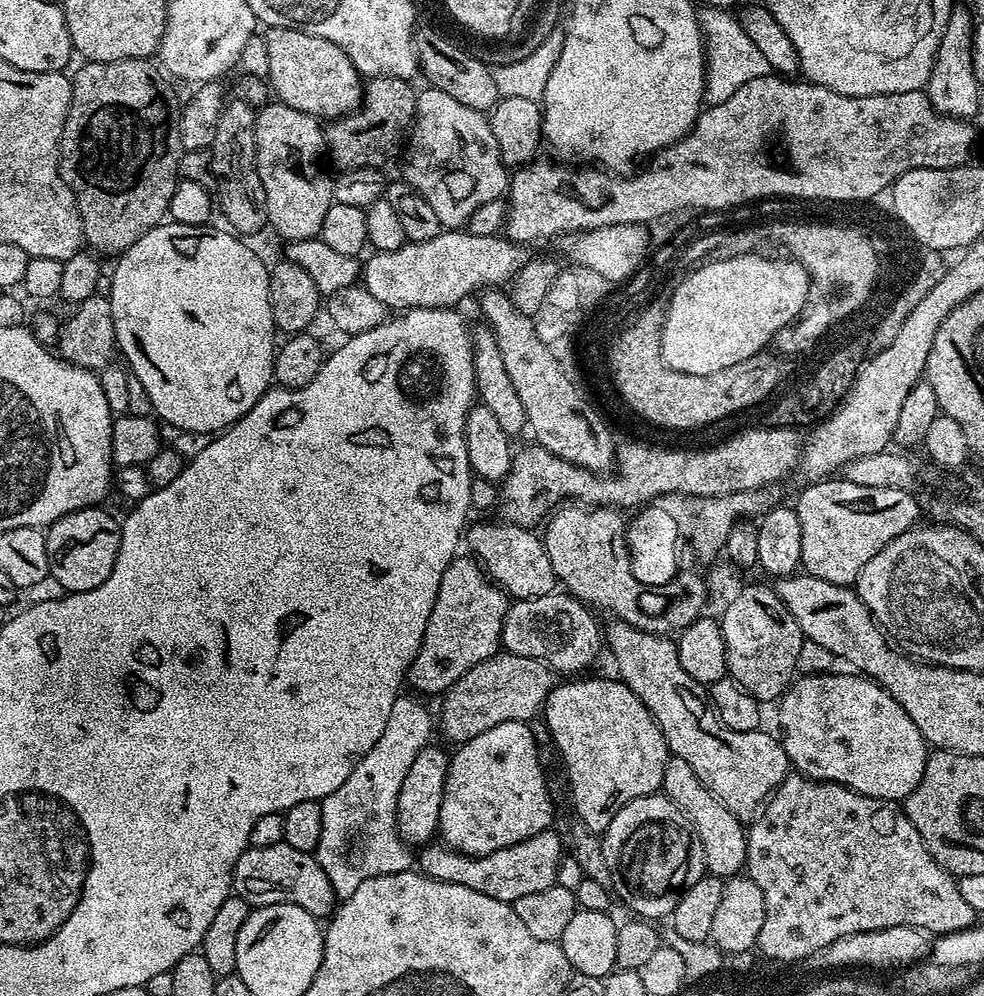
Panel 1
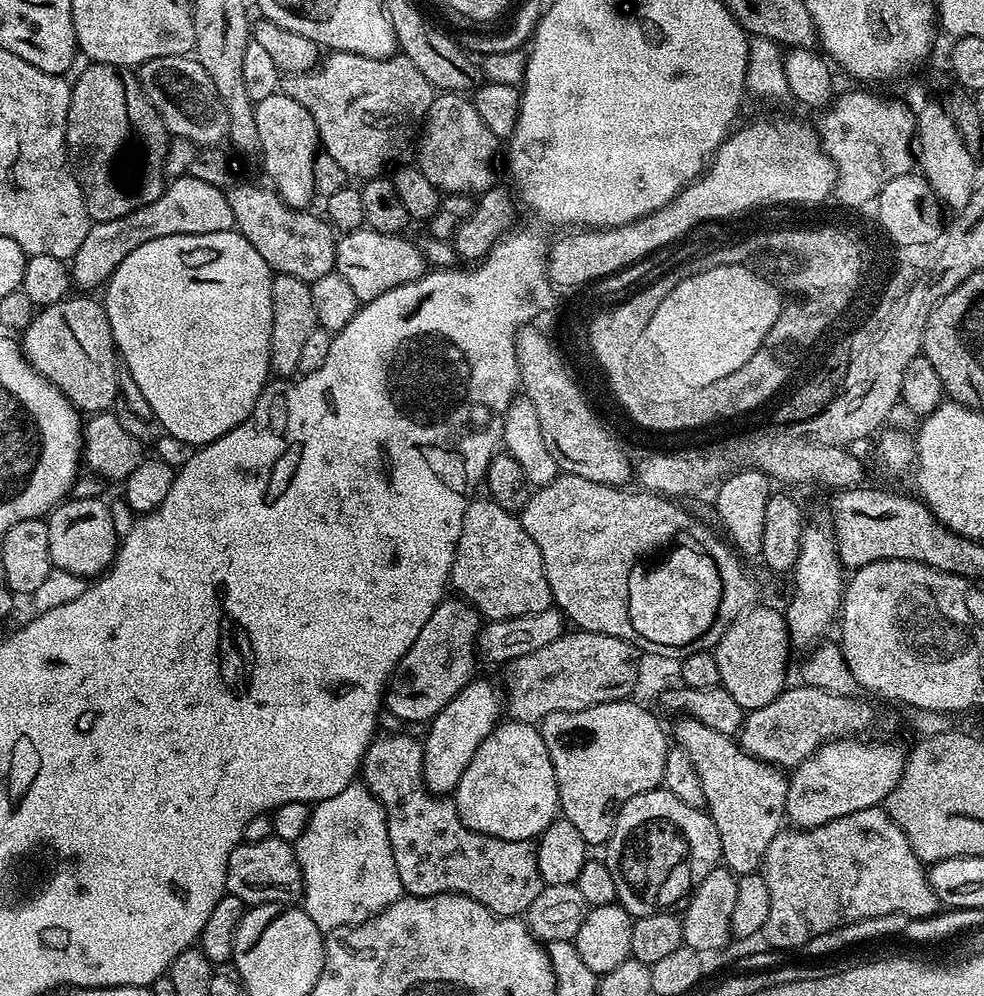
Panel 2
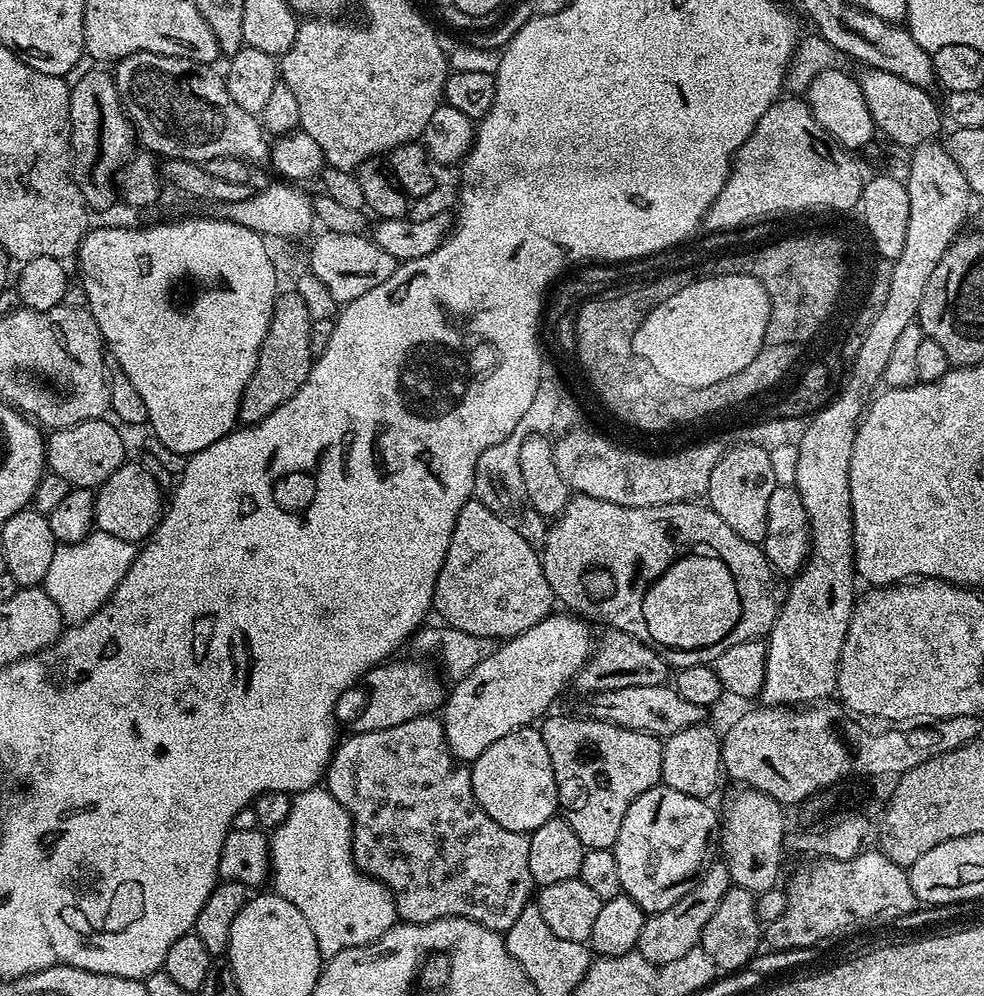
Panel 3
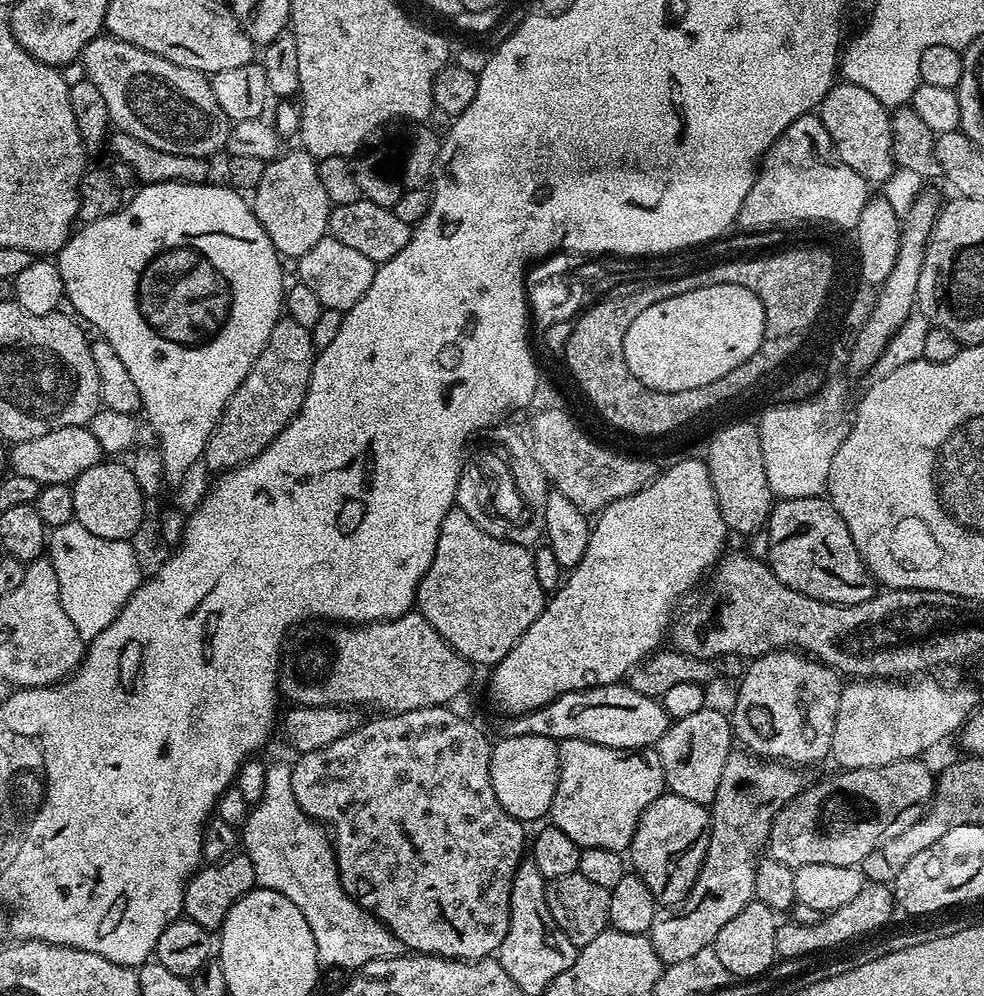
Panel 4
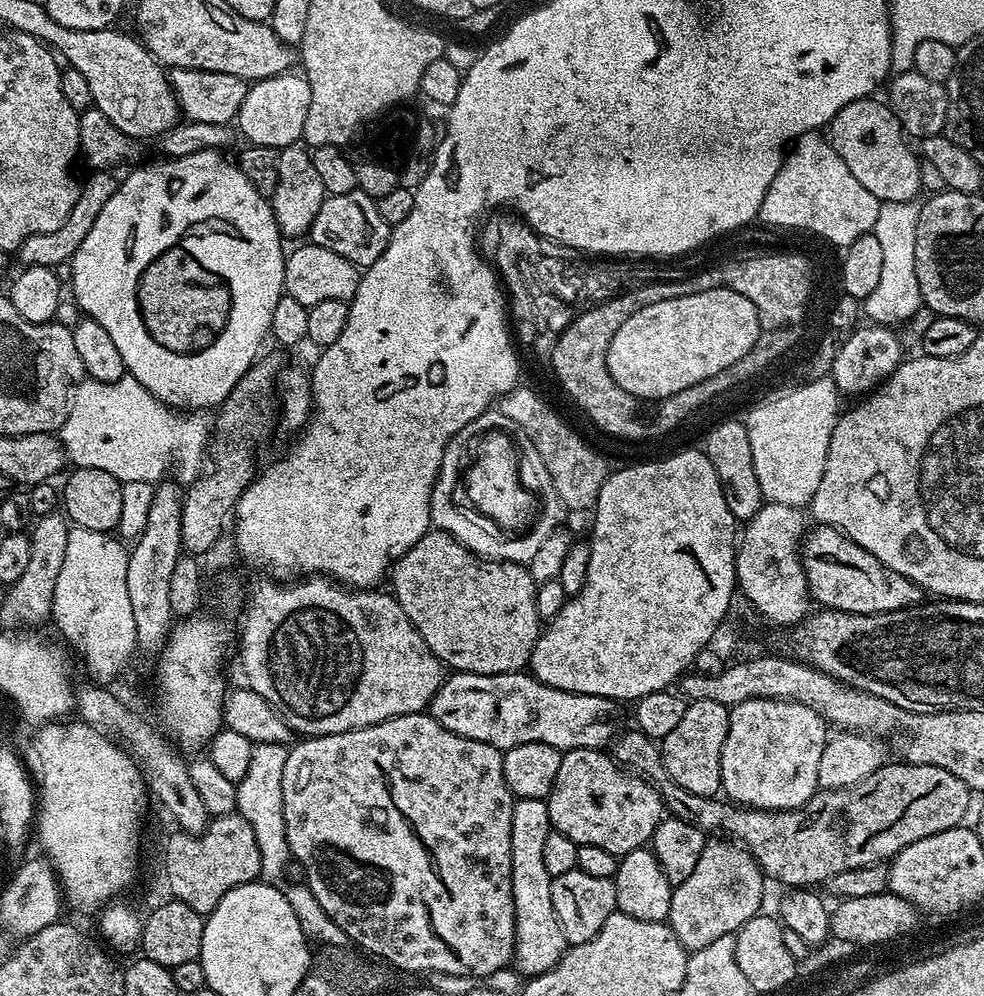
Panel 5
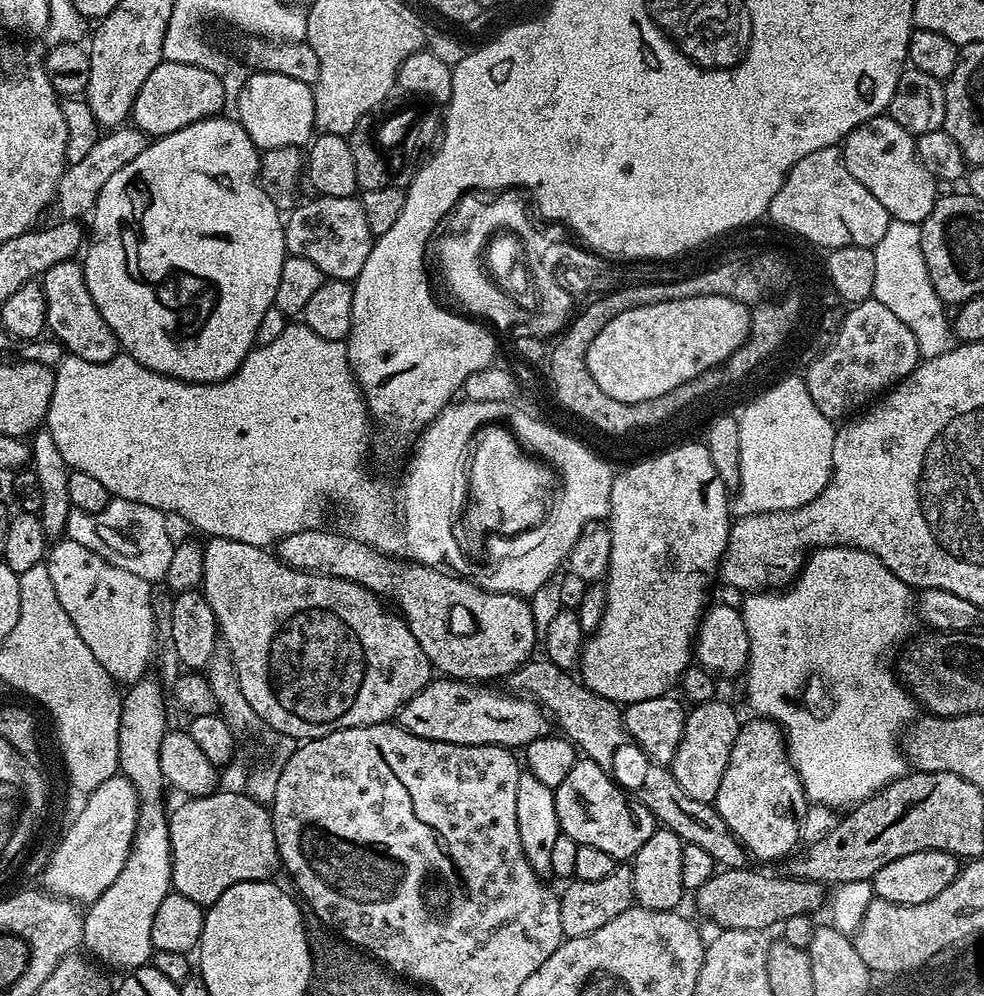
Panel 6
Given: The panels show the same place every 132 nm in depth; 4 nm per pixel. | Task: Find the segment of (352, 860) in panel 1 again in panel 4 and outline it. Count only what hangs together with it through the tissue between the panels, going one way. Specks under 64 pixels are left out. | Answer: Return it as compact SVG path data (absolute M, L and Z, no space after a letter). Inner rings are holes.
M291 763L268 764L266 794L262 794L260 801L248 813L248 820L242 829L242 848L254 866L257 885L290 898L290 902L294 902L294 906L302 910L302 918L306 918L306 926L310 926L310 934L314 934L316 958L325 969L355 970L371 960L385 960L405 951L404 943L394 938L392 931L379 918L350 899L341 886L336 869L336 854L329 833L317 821L311 820L294 798Z

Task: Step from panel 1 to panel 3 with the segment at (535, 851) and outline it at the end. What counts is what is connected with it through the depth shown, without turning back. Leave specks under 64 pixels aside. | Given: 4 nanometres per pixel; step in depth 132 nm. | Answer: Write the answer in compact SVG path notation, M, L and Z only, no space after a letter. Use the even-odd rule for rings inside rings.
M435 715L410 718L410 722L402 722L402 726L390 726L390 730L374 730L373 732L353 732L345 735L337 743L328 764L326 787L330 795L342 802L344 809L352 815L352 853L357 866L367 876L381 880L392 891L396 900L396 914L401 921L409 924L429 924L441 920L443 916L461 916L467 920L478 922L490 930L501 934L514 926L518 914L533 899L534 885L530 874L530 835L526 832L506 830L506 826L498 826L486 810L478 806L472 789L472 770L467 763L461 762L448 751L448 743L444 737L444 725Z

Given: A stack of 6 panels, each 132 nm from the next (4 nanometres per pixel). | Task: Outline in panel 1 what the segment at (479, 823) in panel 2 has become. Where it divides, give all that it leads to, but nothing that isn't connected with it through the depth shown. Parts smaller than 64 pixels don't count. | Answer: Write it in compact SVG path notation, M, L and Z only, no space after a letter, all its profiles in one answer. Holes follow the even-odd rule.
M502 722L478 738L470 738L451 753L442 794L438 836L443 843L464 856L494 854L506 846L526 842L534 834L549 831L552 820L552 800L548 797L548 784L544 781L546 768L539 760L539 750L533 729L525 722Z

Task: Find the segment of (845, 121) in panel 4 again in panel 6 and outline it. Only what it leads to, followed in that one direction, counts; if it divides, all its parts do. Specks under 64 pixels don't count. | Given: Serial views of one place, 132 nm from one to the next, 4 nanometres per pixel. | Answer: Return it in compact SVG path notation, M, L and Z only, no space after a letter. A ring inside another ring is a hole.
M881 114L862 122L862 126L844 137L842 151L850 174L854 174L854 178L858 178L858 182L862 182L862 186L866 186L866 190L886 206L893 221L921 225L930 210L934 210L938 181L928 173L926 166L922 166L912 133L898 126L891 116Z

